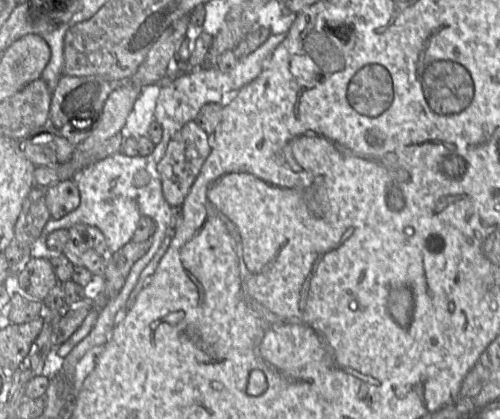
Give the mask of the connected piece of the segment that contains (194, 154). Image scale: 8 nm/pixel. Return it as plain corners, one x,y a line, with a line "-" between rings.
195,121
187,122
173,135
163,158
157,165
163,196
171,207
182,206
210,151
211,136

